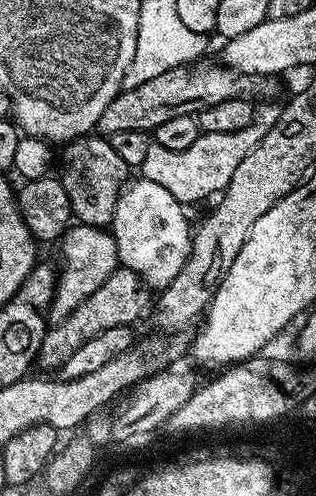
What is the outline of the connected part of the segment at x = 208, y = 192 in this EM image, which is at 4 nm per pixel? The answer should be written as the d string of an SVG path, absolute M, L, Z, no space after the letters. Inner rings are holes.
M258 105L253 115L253 122L247 124L247 128L239 132L210 134L202 132L195 140L195 144L191 144L191 148L172 150L150 144L147 148L147 160L143 160L139 168L140 177L155 181L160 187L167 188L168 192L171 192L171 195L182 204L201 202L209 197L212 199L224 192L227 184L231 184L231 175L235 173L235 168L239 168L239 164L256 148L259 140L267 136L267 132L277 122L278 113L276 105L274 107Z

